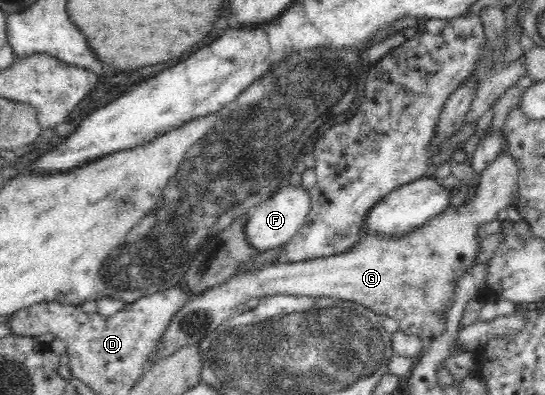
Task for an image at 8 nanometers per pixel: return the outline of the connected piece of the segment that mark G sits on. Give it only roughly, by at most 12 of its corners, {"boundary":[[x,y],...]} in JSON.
{"boundary":[[499,152],[457,210],[344,253],[235,274],[192,295],[149,367],[249,298],[357,302],[439,336],[477,226],[517,198]]}

